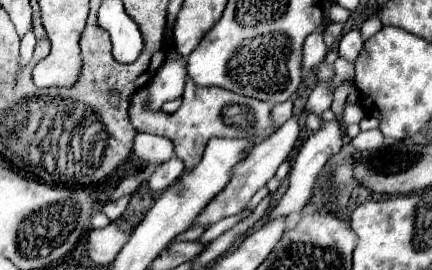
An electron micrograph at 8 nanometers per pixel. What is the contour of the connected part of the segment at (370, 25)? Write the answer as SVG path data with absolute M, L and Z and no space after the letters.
M372 16L370 20L366 20L366 22L362 24L362 30L360 30L360 32L362 32L362 38L364 38L364 40L368 40L368 38L370 38L372 34L376 34L380 28L382 28L380 20L378 20L376 16Z

